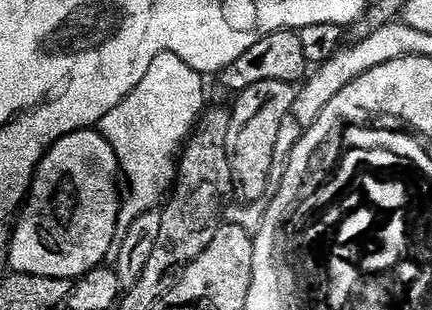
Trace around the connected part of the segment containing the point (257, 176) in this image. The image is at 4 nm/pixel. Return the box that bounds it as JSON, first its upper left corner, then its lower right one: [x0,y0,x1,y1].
[226,81,295,201]

